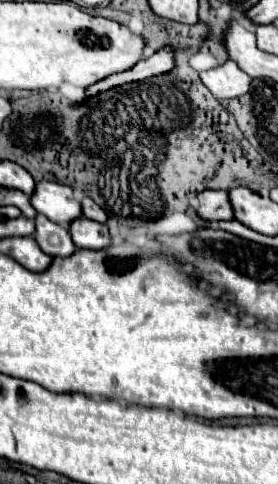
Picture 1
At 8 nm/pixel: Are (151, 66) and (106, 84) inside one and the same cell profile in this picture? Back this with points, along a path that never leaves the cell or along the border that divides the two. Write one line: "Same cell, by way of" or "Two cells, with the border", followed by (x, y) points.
Same cell, by way of (127, 76)

